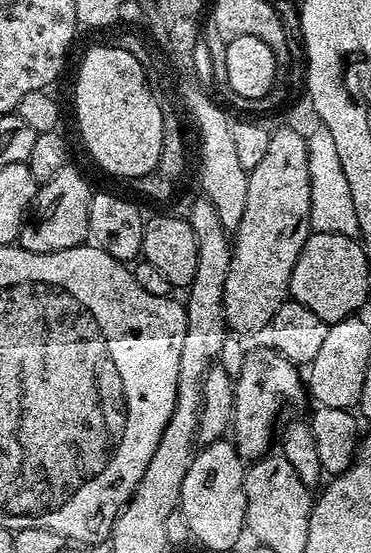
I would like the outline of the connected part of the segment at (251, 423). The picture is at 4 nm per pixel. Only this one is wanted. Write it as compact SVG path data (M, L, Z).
M264 347L255 349L243 361L239 377L234 382L235 415L233 418L233 444L240 457L258 459L268 452L271 445L271 432L283 405L299 401L305 397L305 381L300 366L285 359L275 349Z

